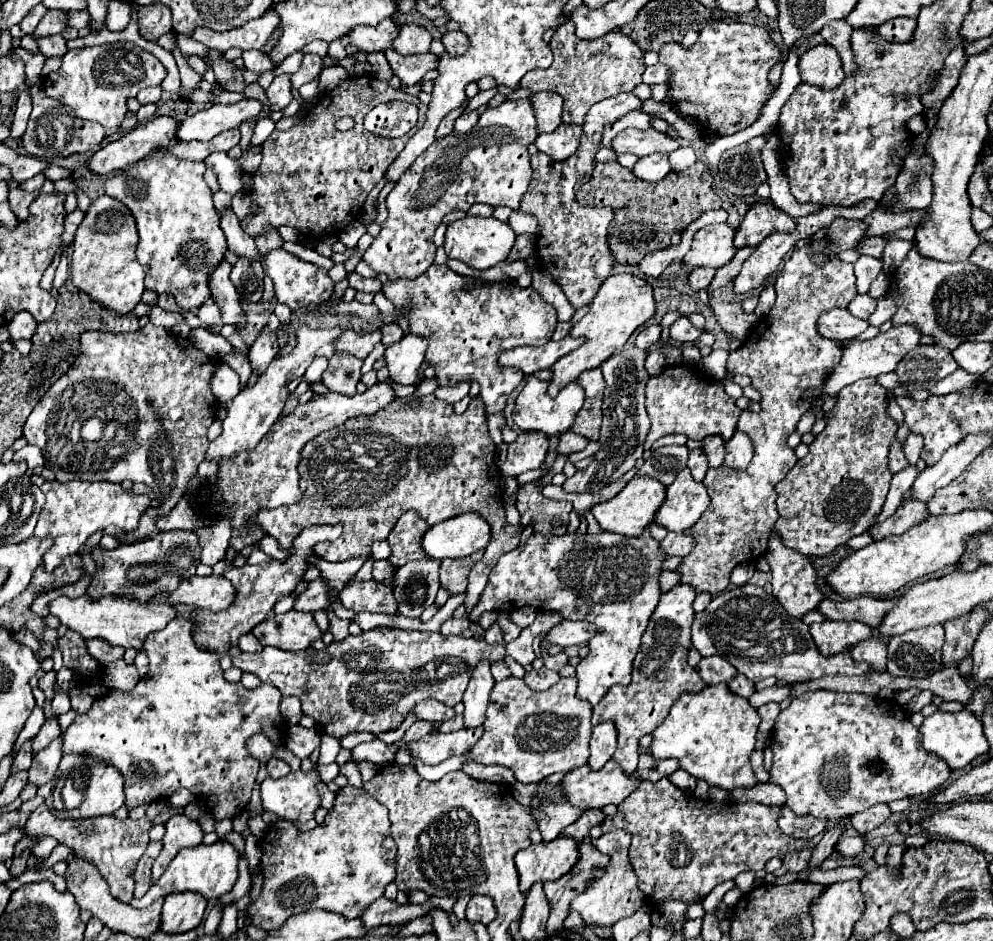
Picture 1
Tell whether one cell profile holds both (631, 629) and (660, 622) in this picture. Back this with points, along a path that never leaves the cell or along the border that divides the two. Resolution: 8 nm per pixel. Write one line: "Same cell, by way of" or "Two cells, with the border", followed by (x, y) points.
Two cells, with the border (629, 684), (632, 679), (634, 660), (639, 652), (643, 633), (647, 630), (651, 615), (655, 612), (665, 591)

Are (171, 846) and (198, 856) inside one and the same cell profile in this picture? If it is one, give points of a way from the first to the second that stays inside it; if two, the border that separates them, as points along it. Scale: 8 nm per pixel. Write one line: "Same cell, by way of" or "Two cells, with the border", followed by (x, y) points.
Two cells, with the border (152, 883), (156, 883), (161, 878), (169, 863), (177, 856), (181, 849), (197, 847), (197, 845), (202, 843)

